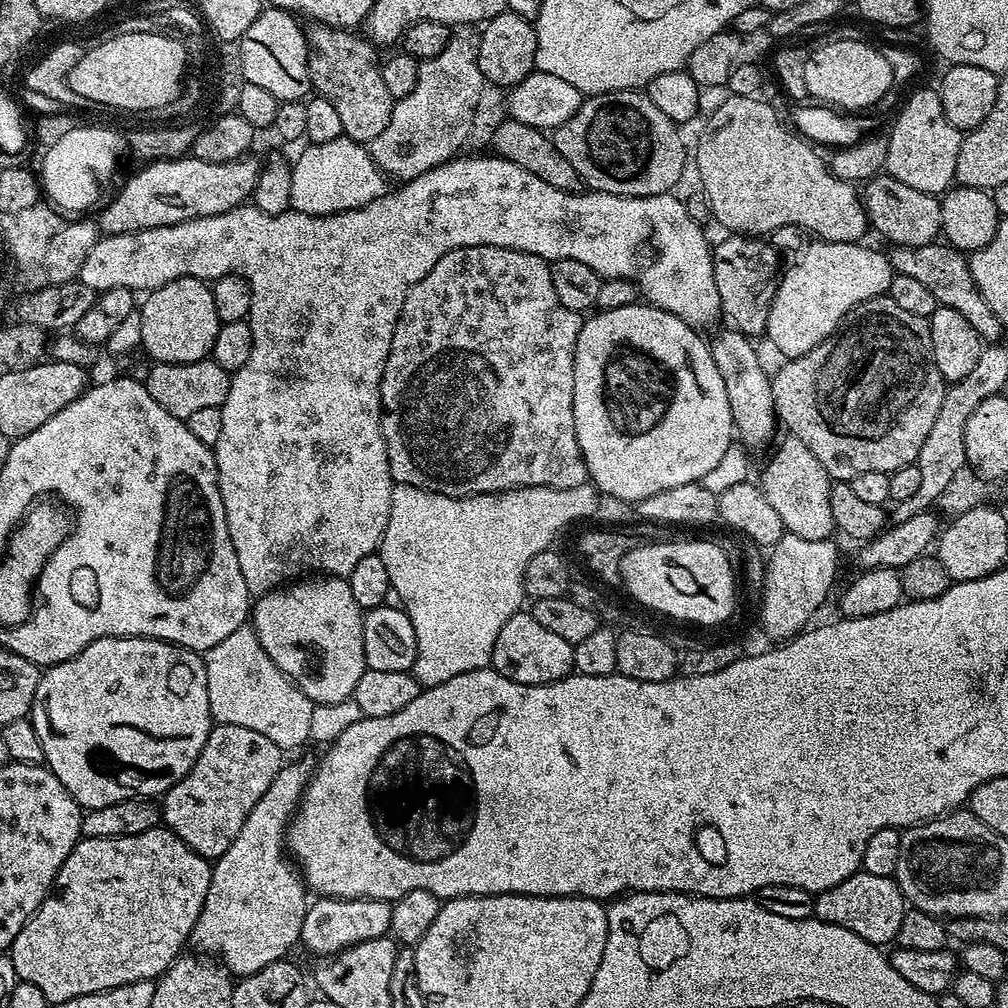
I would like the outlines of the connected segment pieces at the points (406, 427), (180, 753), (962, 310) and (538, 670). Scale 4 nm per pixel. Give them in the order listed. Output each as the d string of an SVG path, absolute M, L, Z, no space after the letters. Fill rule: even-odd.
M470 246L446 253L438 266L434 266L434 270L430 270L430 274L426 274L426 278L422 278L422 282L415 284L406 294L382 374L380 429L386 442L393 481L447 496L481 496L487 492L505 492L511 488L530 486L577 488L589 483L588 467L574 430L574 354L581 323L581 313L558 302L554 282L550 282L549 261L542 257L498 246Z
M103 636L90 646L86 646L74 658L66 662L58 662L40 673L38 690L34 694L30 719L34 730L38 730L38 742L42 742L44 764L70 790L70 794L81 809L101 808L114 802L135 800L137 798L160 798L169 792L187 772L194 766L198 754L202 754L202 746L206 746L206 738L214 727L207 698L207 670L201 653L191 648L179 648L177 644L168 644L164 640L152 640L149 636Z
M933 242L913 248L896 246L891 251L887 253L887 257L892 264L893 273L918 278L918 282L922 282L922 286L926 286L926 290L934 294L937 305L941 308L958 310L958 314L962 314L962 318L966 318L966 322L970 322L970 326L978 330L981 341L996 342L1001 339L1001 322L990 310L990 306L986 306L986 300L982 298L978 286L974 286L974 278L968 269L965 253L953 248L947 242Z
M521 610L513 614L506 626L502 626L502 631L494 642L490 667L514 682L553 684L555 680L563 680L573 671L573 647L570 642L566 642L566 638L546 630L546 626L541 626L531 611Z

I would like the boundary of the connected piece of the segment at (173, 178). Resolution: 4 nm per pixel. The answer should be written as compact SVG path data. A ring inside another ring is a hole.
M181 158L178 160L154 160L143 165L144 169L141 172L136 172L124 185L120 188L120 193L109 202L104 208L104 213L98 216L98 228L101 233L109 236L117 236L118 234L126 234L127 232L141 232L147 228L157 228L158 226L170 226L178 222L186 222L193 220L199 216L213 216L214 214L222 214L231 208L238 208L251 197L252 191L256 189L256 183L260 177L260 169L262 167L261 161L253 158L245 158L243 160L235 160L234 162L202 162L195 158Z

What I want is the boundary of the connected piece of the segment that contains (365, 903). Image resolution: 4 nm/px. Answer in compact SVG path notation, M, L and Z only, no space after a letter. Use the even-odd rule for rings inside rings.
M313 899L302 922L300 944L308 947L316 958L335 956L343 948L349 948L358 942L389 935L391 913L392 905L387 900Z

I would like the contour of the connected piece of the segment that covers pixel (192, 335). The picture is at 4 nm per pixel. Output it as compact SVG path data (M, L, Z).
M183 276L174 282L166 282L166 286L161 288L153 288L143 297L138 315L142 322L140 343L143 351L147 352L153 361L161 364L185 364L205 359L212 351L214 338L218 338L221 325L218 310L214 310L214 294L211 287L205 281L189 276Z

